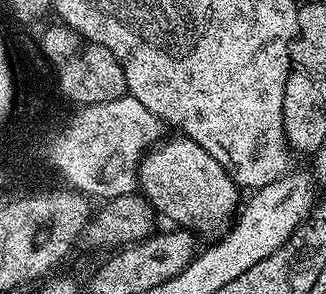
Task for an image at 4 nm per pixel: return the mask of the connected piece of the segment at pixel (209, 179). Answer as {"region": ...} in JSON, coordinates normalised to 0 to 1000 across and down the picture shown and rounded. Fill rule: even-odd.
{"region":[[[534,459],[534,476],[509,473],[485,486],[445,520],[426,561],[426,639],[445,677],[454,680],[472,724],[509,735],[534,748],[540,772],[555,782],[577,782],[607,806],[653,803],[641,810],[678,810],[702,786],[721,748],[721,724],[733,707],[727,663],[733,643],[727,622],[690,588],[690,571],[672,551],[623,510],[595,476],[577,476],[571,463]]]}

